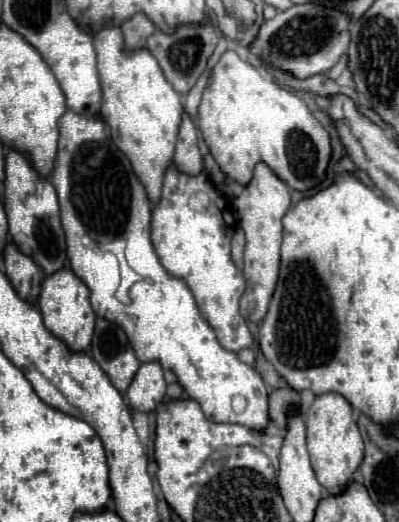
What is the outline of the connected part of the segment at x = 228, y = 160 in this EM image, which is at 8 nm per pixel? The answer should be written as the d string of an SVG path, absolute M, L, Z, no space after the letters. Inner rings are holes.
M226 51L210 73L196 125L220 169L246 187L256 163L266 163L290 189L310 191L326 179L332 143L328 131L292 91L264 79L256 67Z

